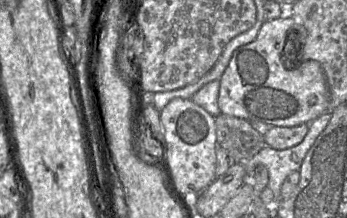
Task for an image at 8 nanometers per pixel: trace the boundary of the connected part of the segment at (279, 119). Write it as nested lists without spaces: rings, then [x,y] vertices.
[[[276,18],[266,21],[260,28],[254,41],[237,48],[220,79],[218,106],[221,113],[247,121],[261,121],[272,126],[292,127],[311,123],[329,110],[329,90],[323,69],[319,62],[306,60],[296,68],[289,67],[288,57],[284,53],[286,39],[303,41],[307,36],[306,28],[291,18]]]

